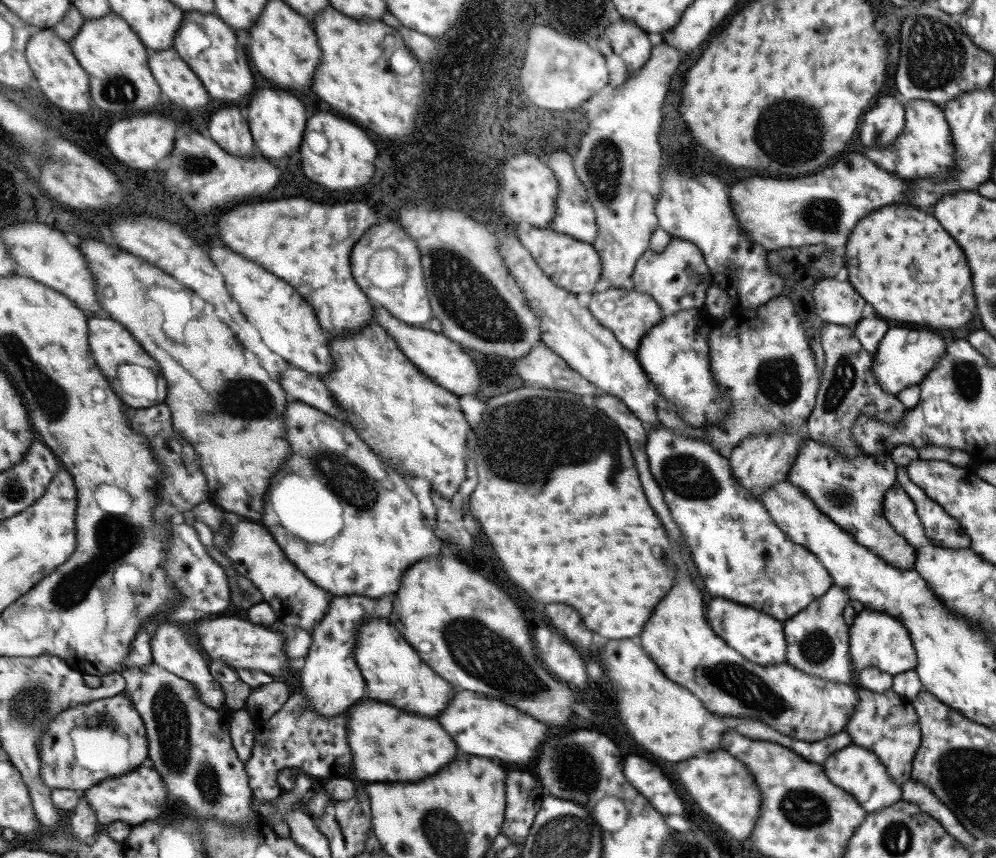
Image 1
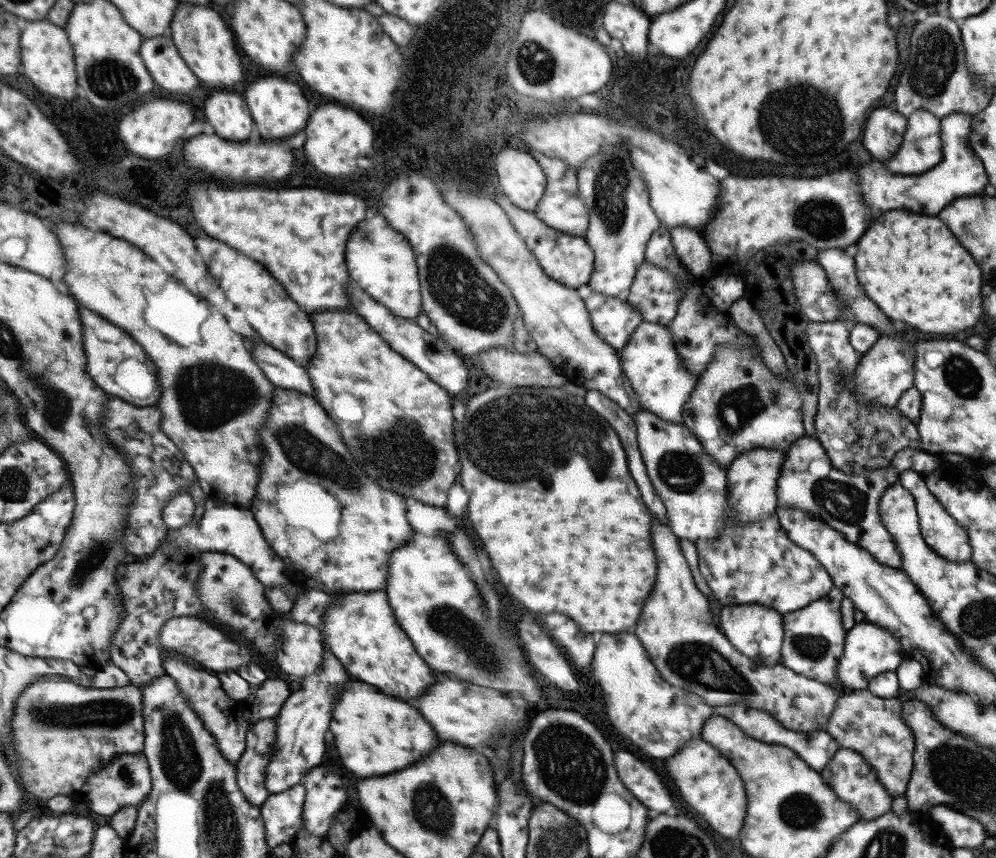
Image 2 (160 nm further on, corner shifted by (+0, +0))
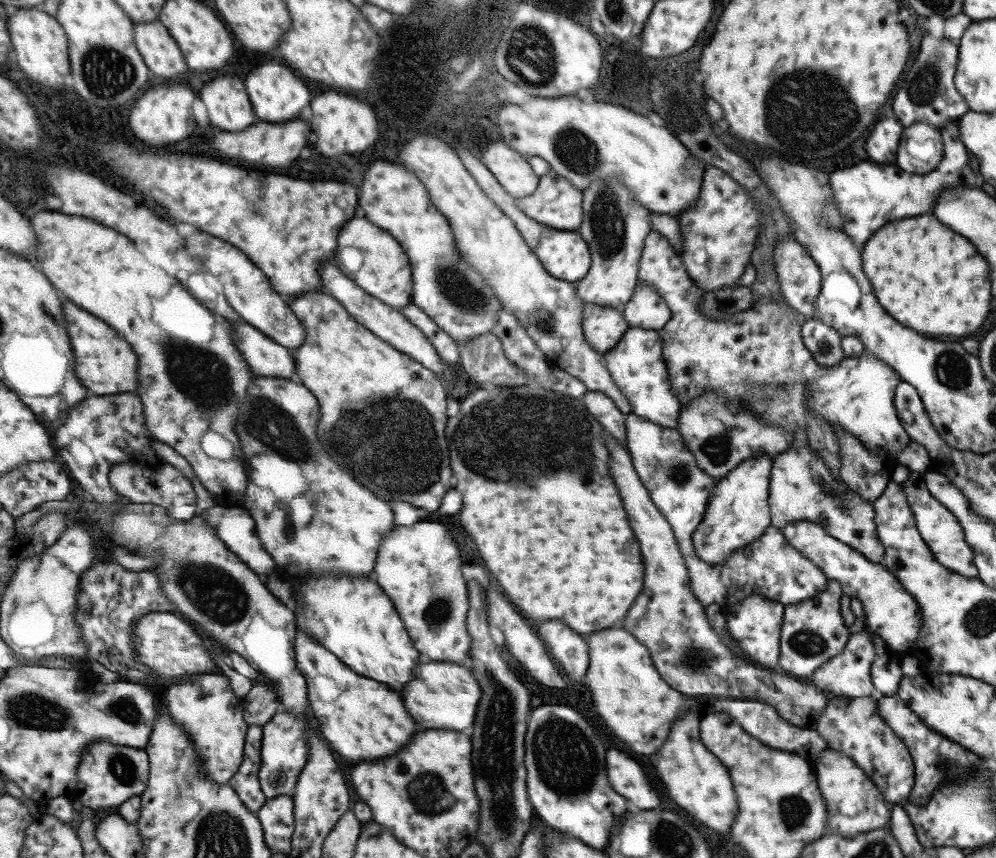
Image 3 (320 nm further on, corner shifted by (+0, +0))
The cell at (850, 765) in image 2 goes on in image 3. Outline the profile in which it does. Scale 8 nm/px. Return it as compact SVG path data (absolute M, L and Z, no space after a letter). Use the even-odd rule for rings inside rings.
M827 748L821 750L811 765L821 798L824 800L827 832L839 834L843 838L853 838L863 832L888 826L893 804L881 798L876 786L848 756Z

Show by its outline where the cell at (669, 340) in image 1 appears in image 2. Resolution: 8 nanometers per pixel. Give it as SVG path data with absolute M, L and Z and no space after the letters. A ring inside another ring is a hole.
M641 321L629 335L627 344L618 349L619 364L639 407L669 423L681 424L682 407L699 376L691 374L680 360L666 325Z

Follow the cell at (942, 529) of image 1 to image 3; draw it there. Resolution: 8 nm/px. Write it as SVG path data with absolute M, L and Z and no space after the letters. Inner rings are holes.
M909 472L908 478L899 483L899 486L911 509L916 529L937 563L957 575L975 579L971 547L965 542L962 528L951 512L930 495L923 482L923 473Z

